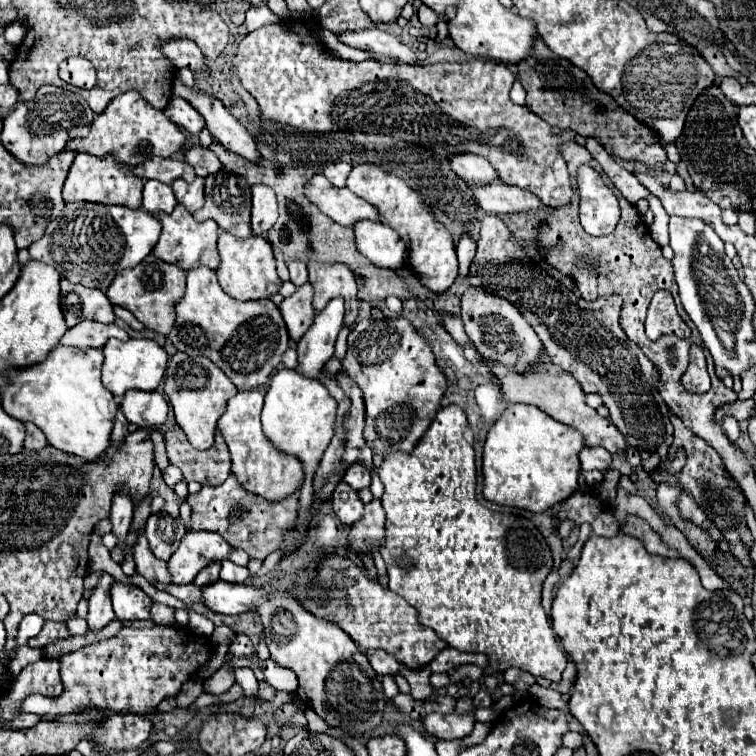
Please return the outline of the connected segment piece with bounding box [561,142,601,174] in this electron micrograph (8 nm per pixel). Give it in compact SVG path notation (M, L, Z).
M567 142L567 144L563 144L561 152L563 152L565 160L567 160L567 166L569 166L569 172L571 172L571 174L577 174L577 168L583 166L583 164L587 164L587 166L591 166L593 170L601 172L599 162L597 162L597 160L591 160L591 154L587 152L585 146L579 146L577 142Z

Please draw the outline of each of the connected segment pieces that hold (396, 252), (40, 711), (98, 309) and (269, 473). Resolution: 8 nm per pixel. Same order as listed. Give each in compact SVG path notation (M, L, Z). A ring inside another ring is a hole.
M361 220L355 224L355 238L359 252L375 266L401 270L407 264L407 244L393 228L371 220Z
M123 626L109 640L63 654L59 658L63 694L57 698L27 696L21 704L21 712L31 712L37 716L59 716L79 708L95 706L97 710L149 714L159 706L163 698L177 694L181 684L195 676L211 656L211 642L195 636L191 628L155 626L151 630L137 630Z
M65 278L61 280L61 308L69 328L81 320L99 320L103 324L111 324L115 320L113 306L101 290L73 284Z
M253 388L247 392L237 392L227 402L227 408L223 416L217 422L217 428L221 430L229 452L231 452L231 462L233 462L233 474L237 476L239 484L247 488L247 492L255 492L263 496L265 500L283 500L283 496L295 492L303 484L303 464L297 456L285 454L277 450L271 440L263 434L261 430L261 414L263 408L263 392Z

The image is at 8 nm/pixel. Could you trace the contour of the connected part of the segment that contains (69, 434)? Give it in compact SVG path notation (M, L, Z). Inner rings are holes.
M59 344L43 362L7 370L5 386L1 388L3 410L21 422L37 424L53 448L85 460L97 460L109 446L117 410L113 394L101 382L101 364L101 348Z

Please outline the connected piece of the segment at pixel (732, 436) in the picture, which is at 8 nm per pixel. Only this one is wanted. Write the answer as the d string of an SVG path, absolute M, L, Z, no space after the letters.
M725 416L723 418L723 430L727 430L727 436L729 436L729 440L737 440L737 436L739 436L739 422L735 420L735 418L731 418L731 416Z

